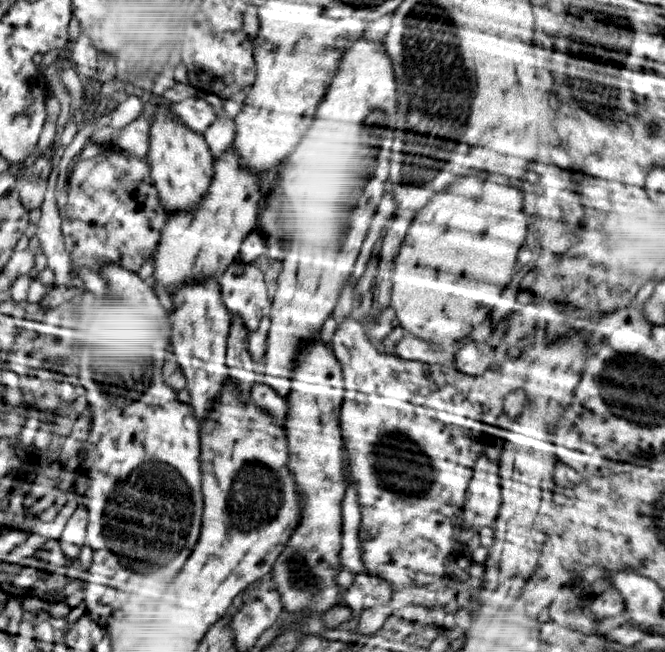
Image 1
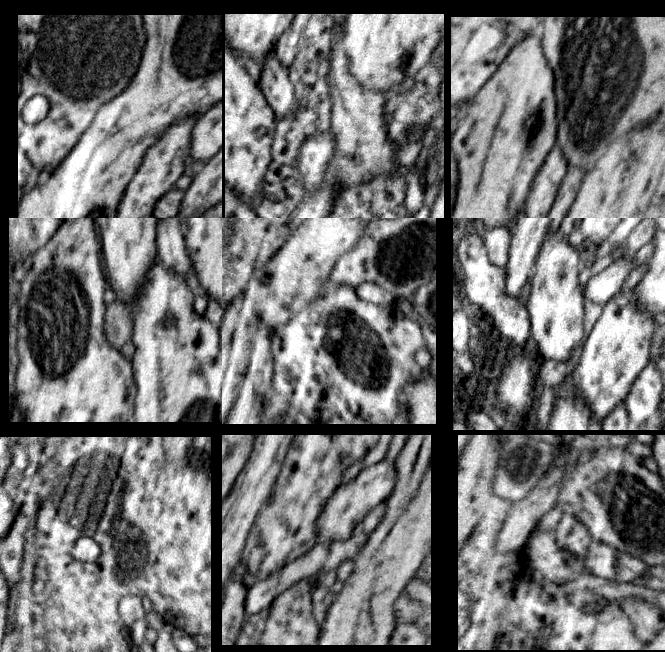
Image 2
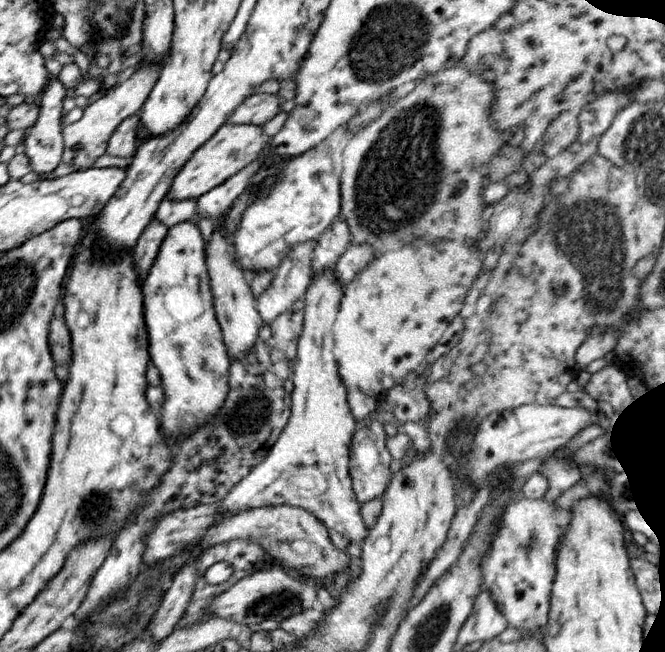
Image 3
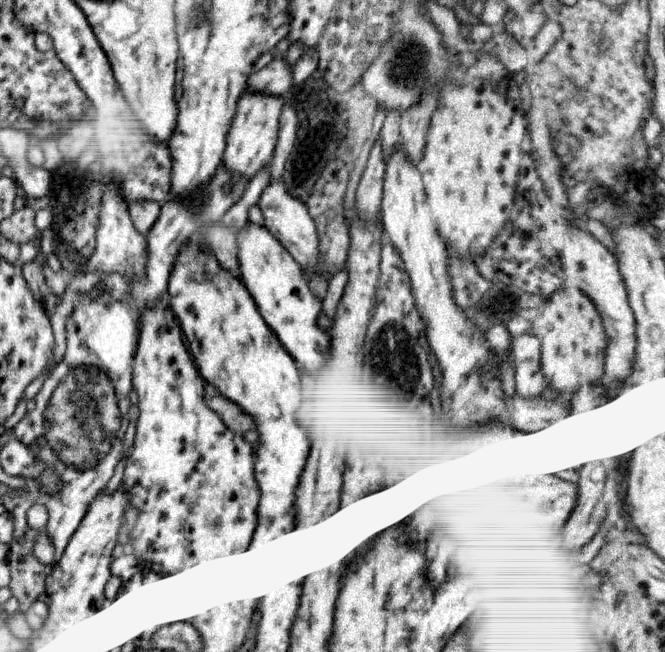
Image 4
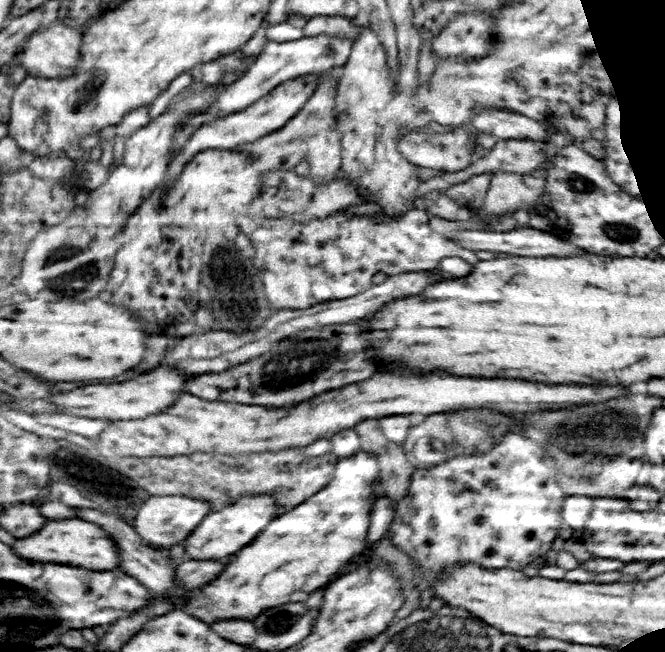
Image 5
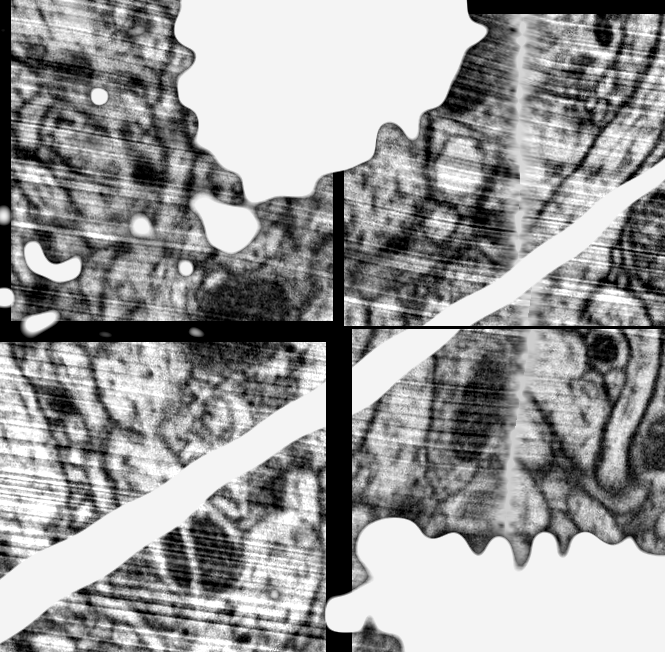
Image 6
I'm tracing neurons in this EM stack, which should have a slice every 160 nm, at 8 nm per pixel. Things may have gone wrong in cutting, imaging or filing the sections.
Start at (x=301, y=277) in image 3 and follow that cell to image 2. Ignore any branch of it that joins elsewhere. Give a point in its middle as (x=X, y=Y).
(x=291, y=39)

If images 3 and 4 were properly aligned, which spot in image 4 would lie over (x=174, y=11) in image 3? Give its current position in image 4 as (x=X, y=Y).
(x=112, y=55)

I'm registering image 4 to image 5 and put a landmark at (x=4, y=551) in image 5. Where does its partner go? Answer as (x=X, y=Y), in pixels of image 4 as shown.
(x=266, y=37)

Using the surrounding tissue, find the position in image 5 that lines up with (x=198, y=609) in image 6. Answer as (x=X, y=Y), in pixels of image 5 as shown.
(x=16, y=283)

